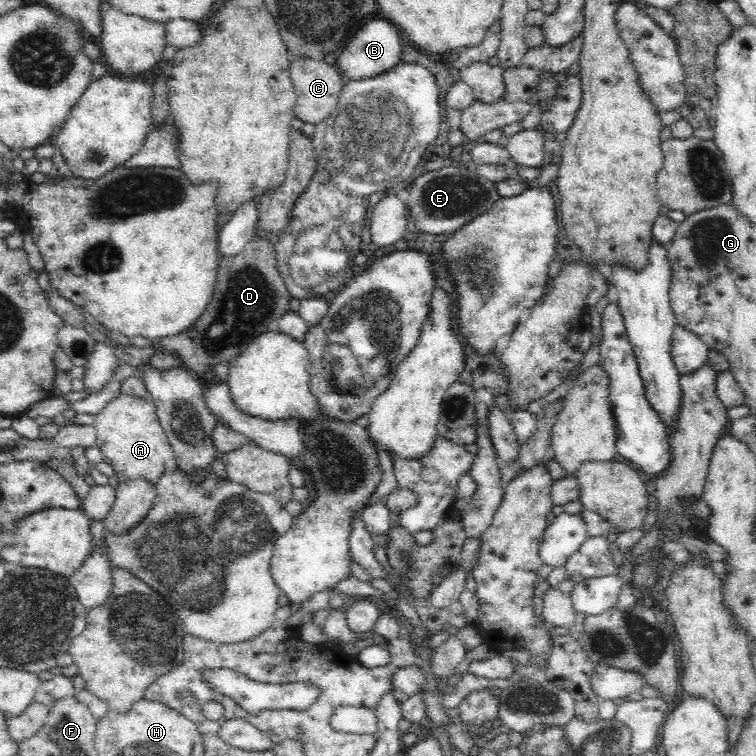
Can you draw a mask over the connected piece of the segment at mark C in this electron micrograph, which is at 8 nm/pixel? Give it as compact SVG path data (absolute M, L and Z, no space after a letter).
M309 57L294 59L290 62L289 77L295 94L294 116L302 122L317 125L330 116L339 99L340 91L346 81L336 68L323 60Z

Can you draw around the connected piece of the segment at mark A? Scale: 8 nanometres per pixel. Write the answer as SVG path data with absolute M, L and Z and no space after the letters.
M121 393L96 414L94 426L97 430L95 444L116 474L123 474L128 480L141 478L156 487L160 476L175 468L173 450L159 423L152 398L144 400Z

